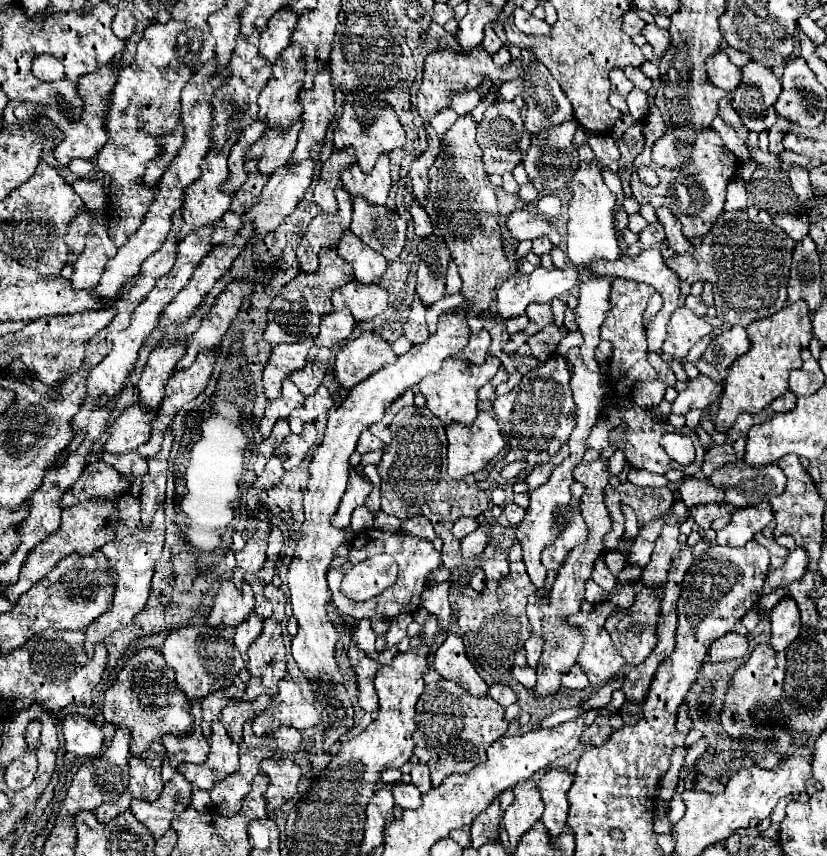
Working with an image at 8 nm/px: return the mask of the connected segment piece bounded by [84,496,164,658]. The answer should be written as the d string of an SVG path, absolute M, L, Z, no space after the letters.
M120 496L118 498L118 510L120 510L120 522L116 526L116 536L110 544L102 548L104 556L110 562L110 574L116 578L116 592L114 600L108 612L104 612L92 626L86 628L86 640L84 640L84 650L92 658L94 646L102 642L106 636L116 632L118 628L124 628L132 624L132 618L144 608L148 596L150 596L150 584L152 584L152 574L154 574L154 564L162 554L164 548L164 508L156 512L152 518L150 526L144 526L140 520L140 502L132 496Z

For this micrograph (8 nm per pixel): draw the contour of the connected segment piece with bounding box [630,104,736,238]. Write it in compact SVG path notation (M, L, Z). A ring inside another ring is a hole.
M652 104L650 114L646 116L646 122L644 122L644 150L634 161L634 170L632 170L632 178L630 178L632 196L636 198L636 202L640 206L652 204L652 208L664 206L664 208L672 210L672 214L676 214L676 218L682 222L682 232L684 232L686 238L706 236L706 232L716 224L716 220L718 220L718 216L720 216L720 212L724 208L726 184L736 174L736 158L734 158L732 152L728 154L728 150L724 148L724 142L720 140L720 136L714 130L705 130L697 134L692 144L690 166L668 170L664 166L654 164L651 158L652 146L656 138L660 138L664 134L664 130L666 130L664 118L662 118L658 106ZM638 163L640 163L639 166ZM641 166L646 167L646 171L651 170L649 178L656 178L657 181L642 181L638 174L638 169ZM649 183L654 183L654 185Z

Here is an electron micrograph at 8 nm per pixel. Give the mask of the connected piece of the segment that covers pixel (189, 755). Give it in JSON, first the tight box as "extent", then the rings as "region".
{"extent":[162,702,208,766],"region":[[[192,702],[192,708],[190,708],[192,716],[194,716],[194,728],[192,732],[184,734],[184,738],[162,738],[162,744],[166,746],[168,754],[164,758],[164,766],[170,764],[170,766],[178,766],[180,762],[204,762],[206,756],[208,756],[208,742],[206,738],[202,736],[202,730],[200,730],[200,702]]]}

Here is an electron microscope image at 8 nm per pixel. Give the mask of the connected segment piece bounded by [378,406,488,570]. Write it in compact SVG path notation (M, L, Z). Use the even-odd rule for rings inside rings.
M406 406L402 408L392 424L392 442L384 448L378 474L382 478L382 512L392 514L400 520L414 514L424 514L436 534L444 540L442 568L456 568L462 564L460 540L452 534L452 526L462 516L480 516L488 508L486 494L480 492L473 474L463 480L448 478L446 470L446 428L438 418L428 414L428 406Z

